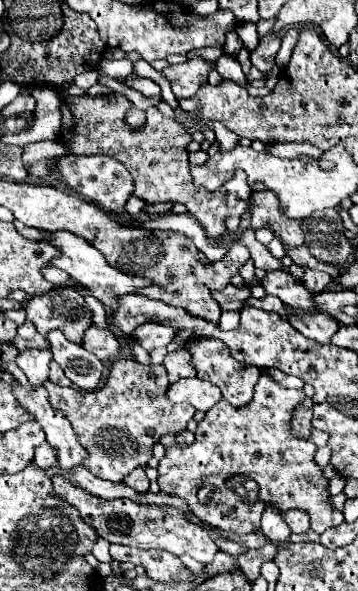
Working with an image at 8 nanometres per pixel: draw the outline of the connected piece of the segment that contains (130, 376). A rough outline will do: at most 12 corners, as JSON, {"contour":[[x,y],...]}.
{"contour":[[111,361],[97,391],[45,383],[99,479],[147,465],[195,413],[163,365]]}

